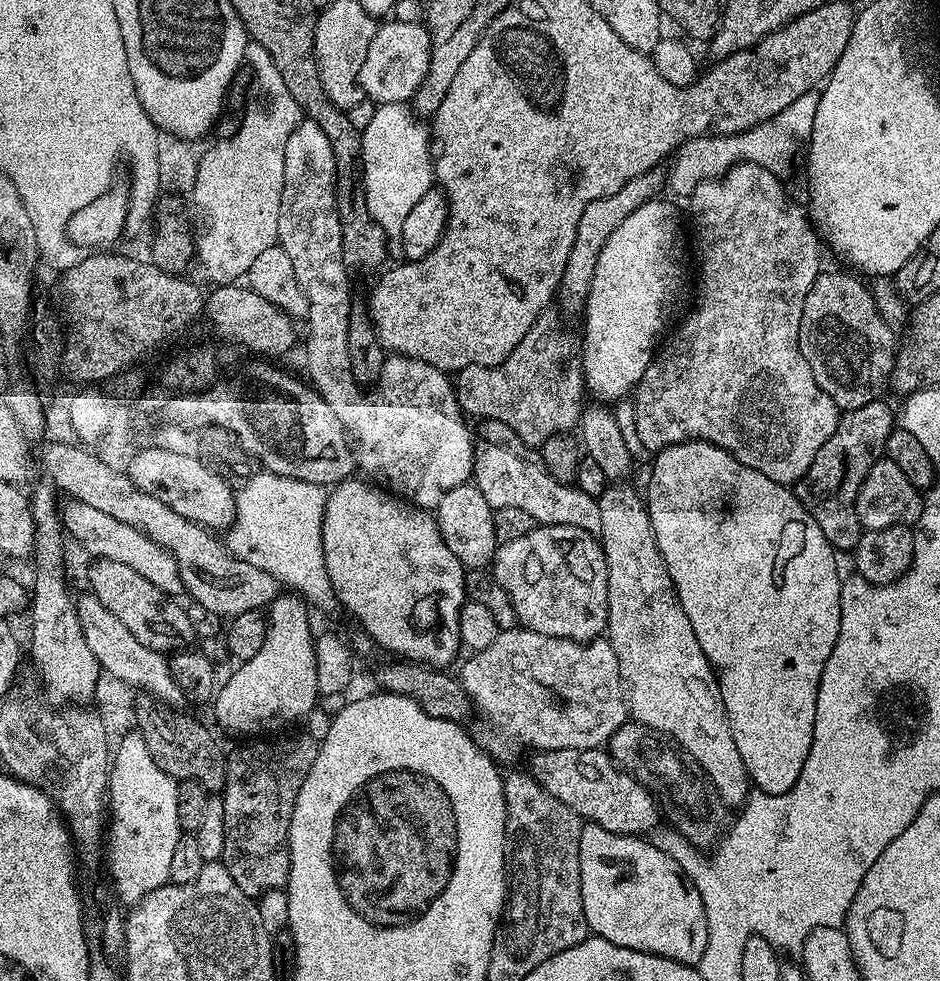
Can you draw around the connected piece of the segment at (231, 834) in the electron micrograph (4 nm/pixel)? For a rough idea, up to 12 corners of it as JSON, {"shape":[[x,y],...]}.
{"shape":[[256,738],[226,756],[222,862],[283,889],[290,818],[318,747]]}

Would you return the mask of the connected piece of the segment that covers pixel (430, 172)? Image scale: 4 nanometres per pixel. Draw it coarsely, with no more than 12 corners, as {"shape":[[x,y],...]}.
{"shape":[[407,103],[360,133],[370,214],[410,214],[434,188],[434,140]]}

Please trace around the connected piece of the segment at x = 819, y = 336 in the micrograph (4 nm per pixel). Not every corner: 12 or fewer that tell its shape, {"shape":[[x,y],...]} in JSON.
{"shape":[[824,270],[798,326],[841,410],[885,395],[898,351],[859,275]]}

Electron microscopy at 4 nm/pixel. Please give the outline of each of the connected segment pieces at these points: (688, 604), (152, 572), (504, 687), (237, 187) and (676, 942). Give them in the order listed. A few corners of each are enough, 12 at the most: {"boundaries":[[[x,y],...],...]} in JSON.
{"boundaries":[[[709,440],[646,503],[749,781],[810,754],[837,553]],[[63,505],[67,535],[169,594],[180,567],[142,529],[94,506]],[[513,626],[458,679],[497,762],[629,719],[607,639]],[[262,46],[229,140],[190,199],[212,286],[278,244],[286,141],[304,118]],[[585,823],[591,935],[699,965],[706,910],[648,839]]]}

